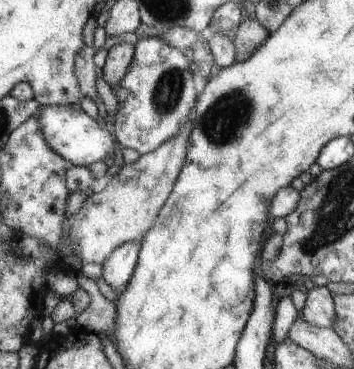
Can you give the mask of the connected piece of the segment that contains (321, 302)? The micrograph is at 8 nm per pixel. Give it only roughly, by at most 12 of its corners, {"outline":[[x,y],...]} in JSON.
{"outline":[[326,287],[304,291],[301,320],[314,327],[334,327],[334,294]]}

